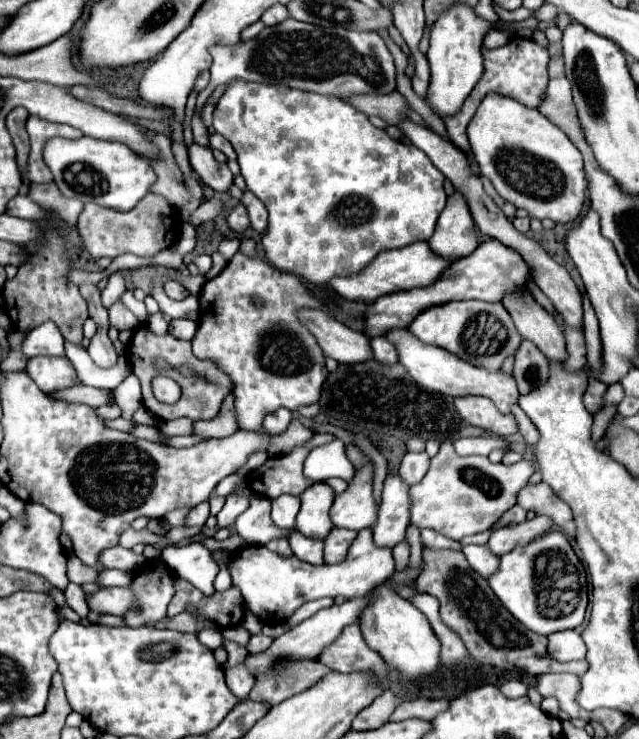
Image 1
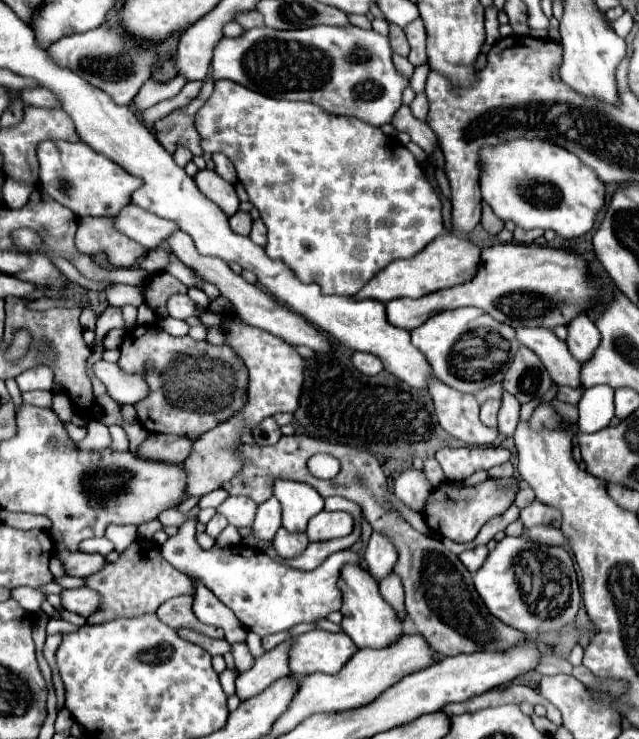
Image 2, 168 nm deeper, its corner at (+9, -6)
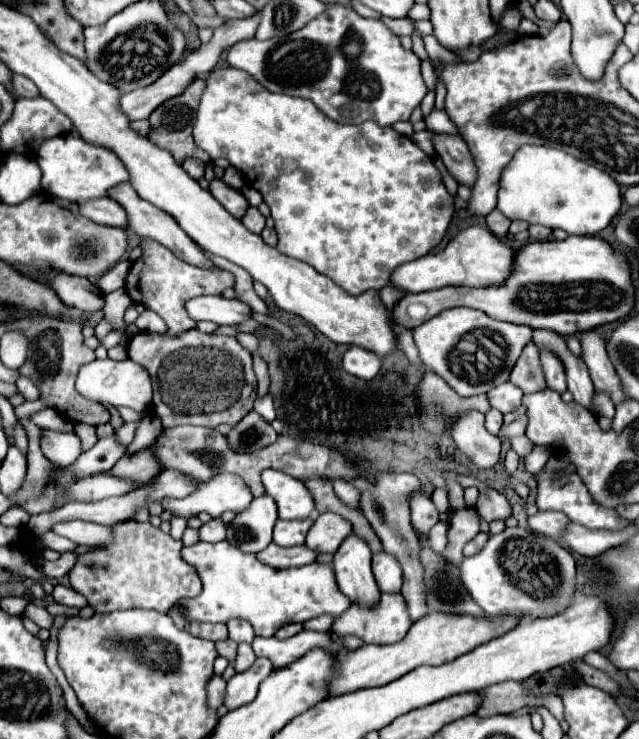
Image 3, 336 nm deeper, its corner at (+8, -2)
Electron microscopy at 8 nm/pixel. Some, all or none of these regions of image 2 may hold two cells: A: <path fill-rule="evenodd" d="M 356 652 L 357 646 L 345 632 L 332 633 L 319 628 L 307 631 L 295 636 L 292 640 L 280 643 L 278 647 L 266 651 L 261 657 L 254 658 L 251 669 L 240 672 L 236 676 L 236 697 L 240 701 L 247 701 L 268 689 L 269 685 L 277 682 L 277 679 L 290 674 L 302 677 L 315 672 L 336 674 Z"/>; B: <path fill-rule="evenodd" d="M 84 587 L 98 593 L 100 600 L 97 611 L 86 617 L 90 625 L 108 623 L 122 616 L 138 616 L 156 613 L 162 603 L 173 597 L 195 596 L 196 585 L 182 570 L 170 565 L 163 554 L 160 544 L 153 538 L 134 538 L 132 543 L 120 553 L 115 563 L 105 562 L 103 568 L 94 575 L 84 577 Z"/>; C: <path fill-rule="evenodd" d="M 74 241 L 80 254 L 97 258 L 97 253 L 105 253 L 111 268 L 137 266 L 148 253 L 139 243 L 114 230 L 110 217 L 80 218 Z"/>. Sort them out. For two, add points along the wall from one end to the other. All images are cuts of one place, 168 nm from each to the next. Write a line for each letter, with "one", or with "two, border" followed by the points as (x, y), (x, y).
A: two, border (292, 640), (287, 651), (290, 673)
B: one
C: one

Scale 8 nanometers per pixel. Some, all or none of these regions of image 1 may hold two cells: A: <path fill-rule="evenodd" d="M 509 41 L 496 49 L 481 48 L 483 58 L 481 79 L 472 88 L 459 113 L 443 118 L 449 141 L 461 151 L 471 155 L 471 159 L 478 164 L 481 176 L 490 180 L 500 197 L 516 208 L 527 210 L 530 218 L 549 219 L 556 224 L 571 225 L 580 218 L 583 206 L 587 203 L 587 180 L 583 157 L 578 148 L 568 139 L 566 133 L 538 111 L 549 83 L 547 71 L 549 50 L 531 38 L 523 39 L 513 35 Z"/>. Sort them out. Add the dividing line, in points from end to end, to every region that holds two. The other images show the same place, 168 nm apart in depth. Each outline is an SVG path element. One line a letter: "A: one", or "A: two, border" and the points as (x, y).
A: two, border (537, 108), (527, 106), (506, 94), (488, 92), (479, 102), (466, 127), (470, 153)

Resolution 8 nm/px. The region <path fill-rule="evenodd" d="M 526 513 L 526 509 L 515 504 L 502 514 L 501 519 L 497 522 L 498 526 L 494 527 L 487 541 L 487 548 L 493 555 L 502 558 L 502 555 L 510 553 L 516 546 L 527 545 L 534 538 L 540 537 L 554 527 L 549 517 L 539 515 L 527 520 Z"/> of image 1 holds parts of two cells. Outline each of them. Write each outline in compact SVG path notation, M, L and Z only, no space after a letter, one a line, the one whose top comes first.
M515 504L515 506L510 508L510 510L502 514L502 517L497 522L497 525L504 527L506 525L523 523L527 520L526 513L526 509L523 509L523 507L519 507L519 505Z
M543 515L519 524L496 526L487 541L487 548L493 555L502 558L516 546L527 545L553 527L553 521Z

